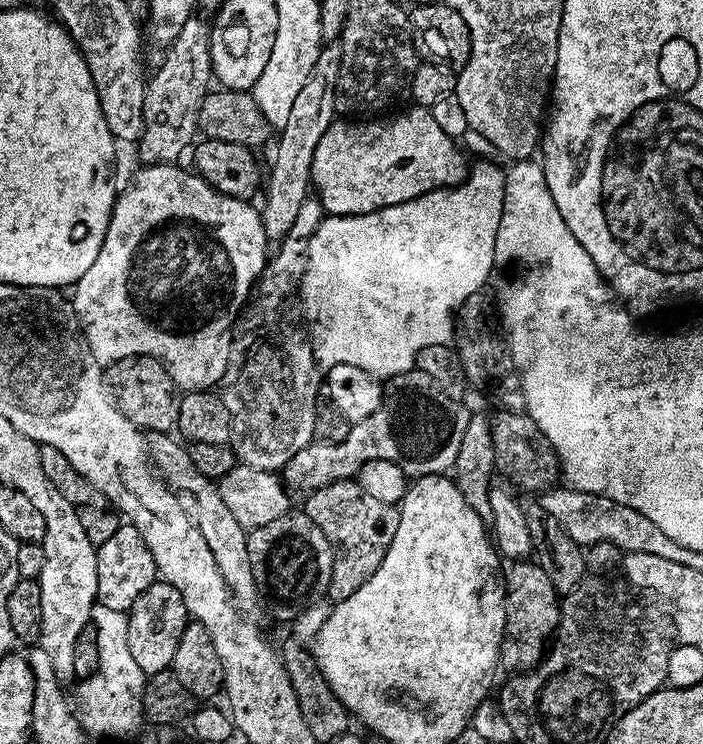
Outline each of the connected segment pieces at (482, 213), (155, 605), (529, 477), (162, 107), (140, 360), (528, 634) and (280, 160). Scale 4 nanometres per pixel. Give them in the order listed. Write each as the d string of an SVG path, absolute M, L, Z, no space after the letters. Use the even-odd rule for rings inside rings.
M484 160L481 164L471 165L468 177L462 186L436 188L433 192L422 194L410 202L402 202L398 206L377 208L361 216L328 216L320 221L318 230L308 243L308 255L304 262L304 276L300 280L299 295L304 295L304 312L312 319L310 323L310 339L312 349L316 351L316 363L327 370L338 366L358 366L358 370L366 370L372 376L391 378L409 372L416 367L416 359L422 350L439 344L451 345L452 335L456 332L456 311L467 300L472 300L484 288L484 283L494 276L494 238L498 238L498 222L502 222L502 206L506 190L505 169Z
M163 582L151 584L134 602L132 611L127 613L129 620L129 646L131 654L146 677L159 672L167 672L172 667L172 659L178 650L178 642L182 642L182 634L190 622L186 602L182 602L182 594L174 590L174 586Z
M497 411L491 417L492 437L494 438L494 458L499 475L509 476L511 483L517 489L533 488L533 493L540 494L550 488L555 488L561 483L562 473L560 471L560 459L550 446L550 438L542 434L538 422L523 412Z
M193 14L186 22L186 26L182 26L178 38L174 38L174 42L169 44L163 53L165 56L164 61L160 64L160 69L153 76L151 73L144 90L144 132L138 141L140 156L144 159L145 165L170 164L179 161L181 159L179 156L184 151L187 153L193 147L198 136L200 107L214 84L212 59L210 58L211 37L211 23L207 19L204 21L200 14Z
M127 356L106 368L106 383L116 409L134 426L145 433L171 433L176 428L180 409L181 389L178 380L163 360L155 356ZM172 375L172 376L171 376Z
M528 558L507 565L504 597L506 626L504 644L500 647L500 664L508 667L509 673L519 674L535 668L544 659L546 645L555 637L556 629L560 626L561 597L554 590L554 586L550 586L546 570L542 570L540 564Z
M325 43L318 54L318 62L314 62L314 70L310 70L310 78L298 98L294 98L294 106L290 110L290 119L286 126L279 129L276 144L276 158L272 162L270 176L266 178L266 198L262 215L264 230L269 242L279 242L294 226L294 218L298 218L298 210L302 202L309 199L312 183L312 163L314 150L318 150L318 142L322 142L322 134L332 125L335 110L335 88L340 68L339 43Z

